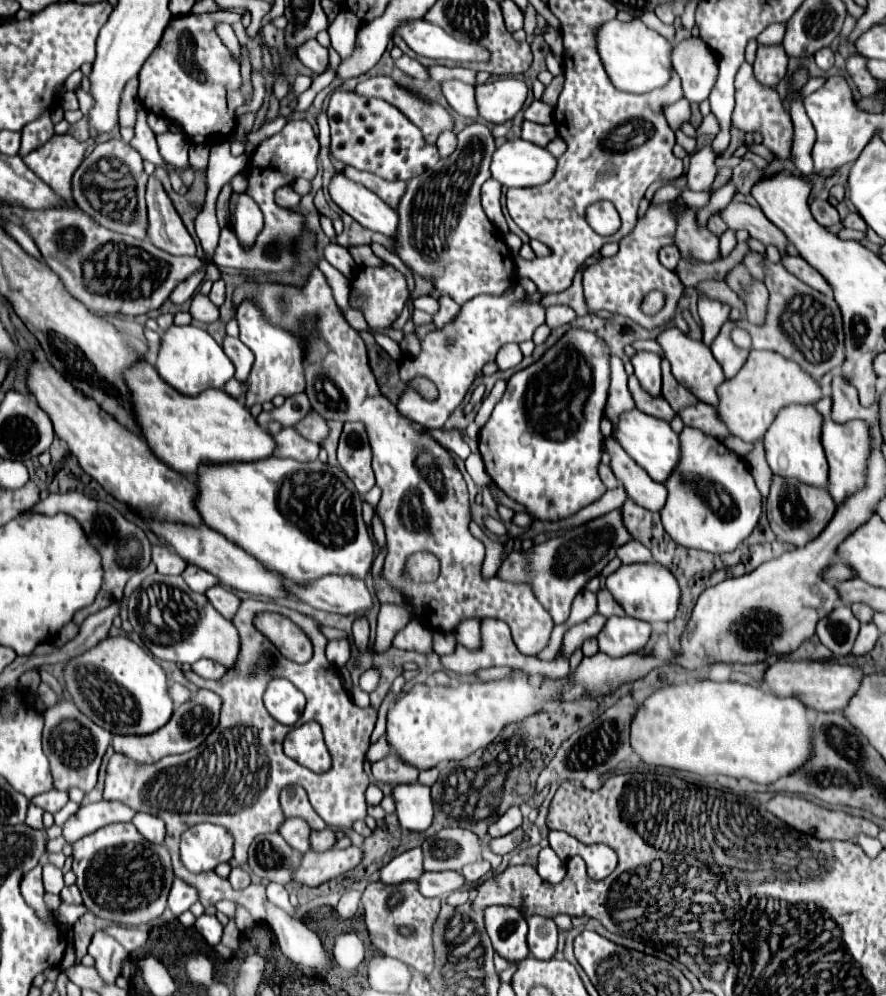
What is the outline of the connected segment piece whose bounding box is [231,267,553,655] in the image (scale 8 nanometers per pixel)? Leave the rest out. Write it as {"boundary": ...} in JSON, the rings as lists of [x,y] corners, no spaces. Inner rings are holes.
{"boundary":[[[313,267],[303,287],[245,281],[233,291],[233,307],[239,307],[243,299],[259,307],[263,319],[273,327],[301,337],[305,349],[305,395],[311,407],[327,421],[361,421],[365,425],[373,449],[373,471],[377,487],[381,489],[381,501],[375,511],[387,535],[383,579],[391,581],[403,593],[415,617],[425,627],[455,631],[463,619],[493,617],[509,625],[513,641],[523,655],[539,655],[549,643],[553,629],[551,617],[535,595],[531,595],[531,587],[503,583],[497,577],[481,577],[485,545],[469,531],[469,493],[461,471],[451,453],[433,439],[429,429],[401,415],[397,407],[381,395],[369,367],[365,343],[345,321],[323,271]],[[305,315],[315,317],[313,337],[311,331],[305,329]],[[415,551],[429,551],[441,561],[441,573],[435,583],[411,583],[403,579],[403,563],[407,555]]]}

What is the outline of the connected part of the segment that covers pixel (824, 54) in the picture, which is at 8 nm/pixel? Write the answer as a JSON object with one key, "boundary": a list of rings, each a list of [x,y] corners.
{"boundary":[[[831,47],[819,49],[819,51],[815,53],[815,61],[817,61],[817,65],[819,65],[823,71],[831,69],[831,67],[833,67],[833,53],[831,53]]]}

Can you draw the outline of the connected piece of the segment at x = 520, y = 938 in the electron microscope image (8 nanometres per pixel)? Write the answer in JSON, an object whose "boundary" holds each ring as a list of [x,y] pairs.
{"boundary":[[[487,907],[485,929],[493,941],[493,949],[509,963],[517,963],[529,955],[527,921],[515,907]]]}

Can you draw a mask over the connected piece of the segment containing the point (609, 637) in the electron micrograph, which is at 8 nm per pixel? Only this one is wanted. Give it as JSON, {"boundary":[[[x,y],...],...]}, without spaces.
{"boundary":[[[611,617],[597,635],[599,651],[609,657],[623,657],[641,651],[651,635],[651,625],[631,617]]]}

